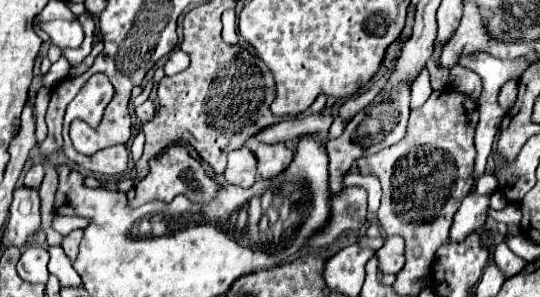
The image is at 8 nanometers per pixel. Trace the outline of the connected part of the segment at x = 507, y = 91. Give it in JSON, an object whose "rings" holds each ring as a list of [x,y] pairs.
{"rings":[[[508,81],[504,87],[502,87],[502,91],[500,91],[500,95],[498,95],[498,101],[500,101],[500,107],[502,109],[510,109],[512,105],[514,105],[514,101],[516,101],[516,89],[518,89],[518,83],[516,81]]]}

